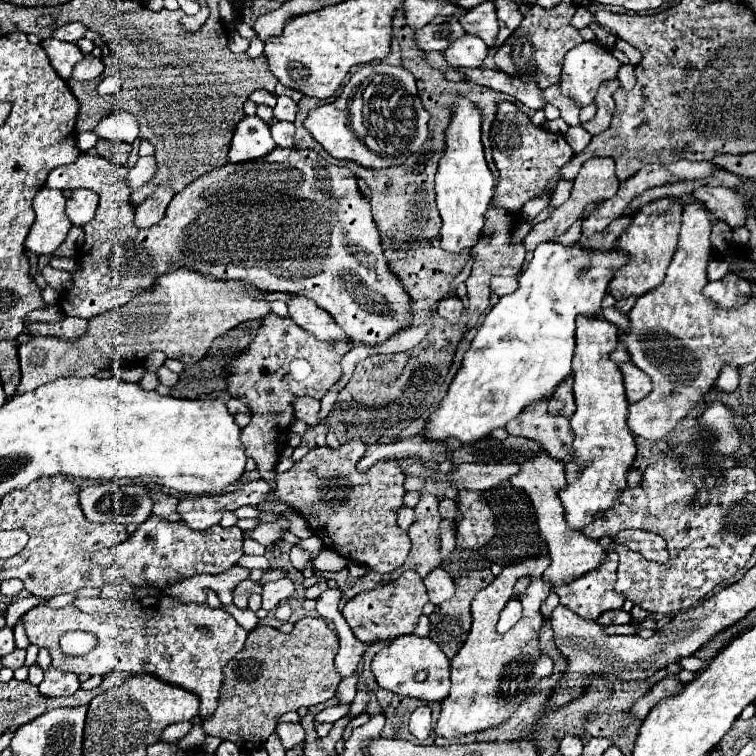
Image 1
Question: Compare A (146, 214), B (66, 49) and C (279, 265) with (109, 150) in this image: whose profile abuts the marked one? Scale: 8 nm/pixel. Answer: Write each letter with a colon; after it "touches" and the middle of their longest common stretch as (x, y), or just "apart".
A: apart
B: apart
C: touches (110, 160)

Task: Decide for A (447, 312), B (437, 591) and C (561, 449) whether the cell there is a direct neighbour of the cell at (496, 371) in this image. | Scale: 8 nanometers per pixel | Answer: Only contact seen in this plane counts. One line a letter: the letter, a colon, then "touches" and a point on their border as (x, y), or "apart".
A: apart
B: apart
C: touches (524, 409)

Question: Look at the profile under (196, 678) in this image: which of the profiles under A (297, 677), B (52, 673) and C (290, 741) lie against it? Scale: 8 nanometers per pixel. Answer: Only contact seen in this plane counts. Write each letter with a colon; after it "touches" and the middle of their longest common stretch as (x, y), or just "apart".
A: touches (224, 675)
B: touches (63, 671)
C: apart

